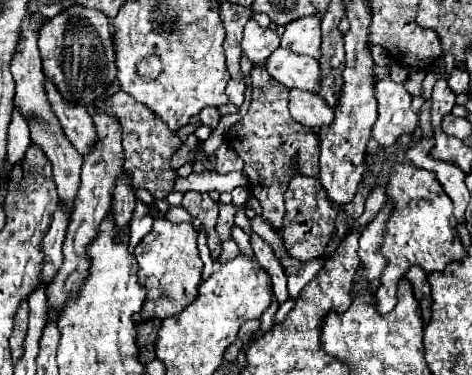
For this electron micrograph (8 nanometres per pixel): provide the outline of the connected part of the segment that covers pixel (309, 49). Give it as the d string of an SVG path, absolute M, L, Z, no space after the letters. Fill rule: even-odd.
M307 16L303 20L295 20L285 26L285 34L281 36L281 46L291 48L297 54L307 54L311 58L321 56L321 18L319 16Z

